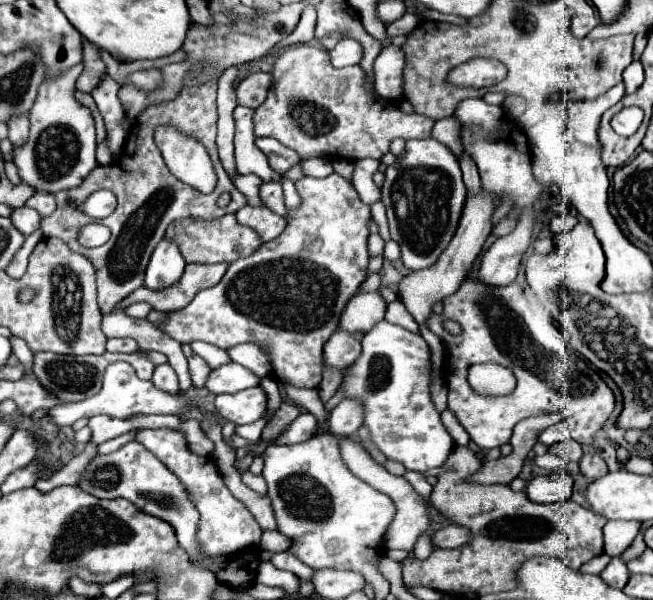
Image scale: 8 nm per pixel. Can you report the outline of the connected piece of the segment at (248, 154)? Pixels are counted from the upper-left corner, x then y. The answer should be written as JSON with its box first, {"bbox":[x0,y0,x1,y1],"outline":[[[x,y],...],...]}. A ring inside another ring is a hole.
{"bbox":[234,105,280,183],"outline":[[[238,105],[234,109],[234,119],[236,119],[236,137],[234,137],[236,169],[238,169],[240,175],[254,173],[264,183],[268,183],[268,181],[280,181],[280,175],[274,173],[268,167],[266,157],[254,145],[254,137],[252,137],[252,115],[254,115],[254,111],[252,109],[246,109],[242,105]]]}

